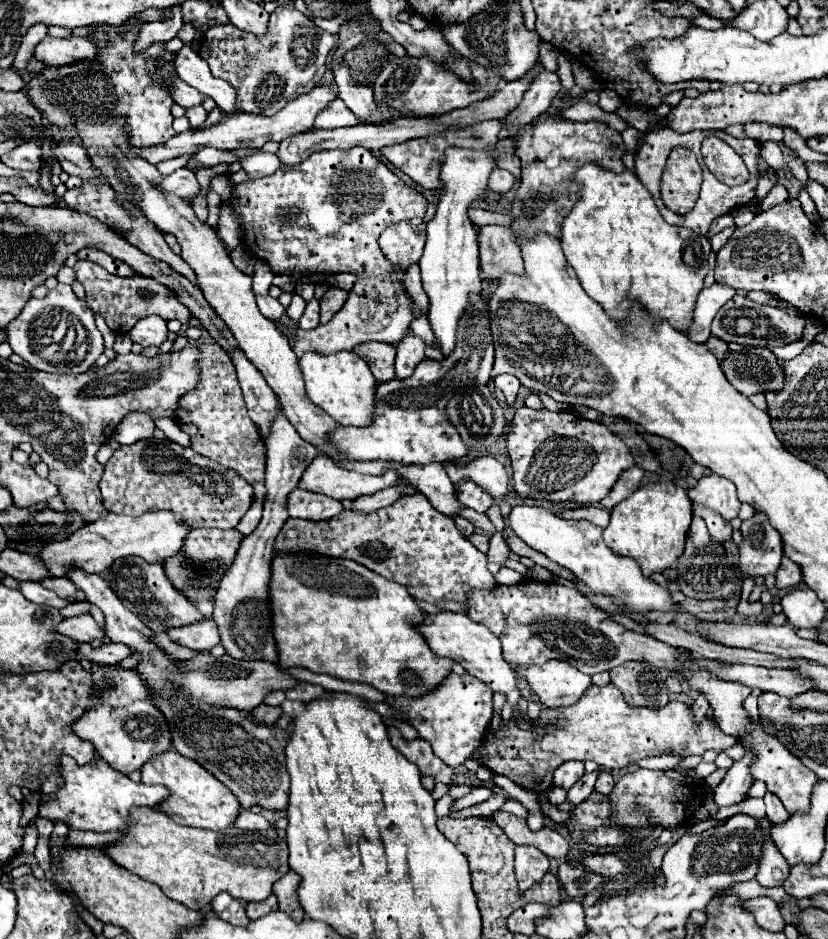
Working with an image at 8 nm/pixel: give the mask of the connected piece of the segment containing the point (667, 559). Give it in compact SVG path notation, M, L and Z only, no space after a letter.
M655 482L641 486L611 510L611 522L603 530L605 544L621 556L631 556L645 576L671 568L683 554L693 508L687 490L679 484Z

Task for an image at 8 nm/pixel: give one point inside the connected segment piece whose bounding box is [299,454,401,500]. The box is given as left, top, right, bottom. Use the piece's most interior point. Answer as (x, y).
(322, 475)

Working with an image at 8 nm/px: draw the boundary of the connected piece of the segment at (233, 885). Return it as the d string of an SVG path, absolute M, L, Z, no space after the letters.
M135 808L131 812L131 820L133 824L127 828L125 836L113 842L111 848L107 848L107 856L123 868L131 870L133 874L141 876L143 880L157 884L169 898L185 904L191 910L207 908L209 900L221 892L227 892L237 900L245 902L265 900L267 896L271 896L273 882L279 880L279 868L289 868L287 844L283 838L277 836L275 828L269 828L265 832L241 832L237 828L213 832L205 828L179 826L167 814L153 808Z

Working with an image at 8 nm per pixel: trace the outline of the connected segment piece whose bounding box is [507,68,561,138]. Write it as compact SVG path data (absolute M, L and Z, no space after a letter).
M543 68L535 76L531 86L527 88L521 104L515 108L515 112L511 112L509 122L507 122L509 136L515 138L515 132L517 132L519 126L531 124L539 114L547 112L553 98L559 94L559 90L561 90L561 82L559 82L557 74Z

